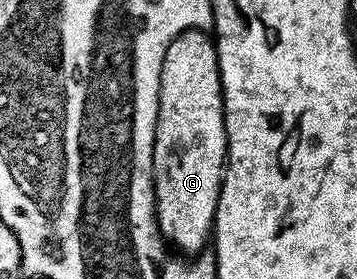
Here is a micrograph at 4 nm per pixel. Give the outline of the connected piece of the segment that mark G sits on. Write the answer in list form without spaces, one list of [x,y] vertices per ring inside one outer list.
[[[203,30],[183,32],[163,55],[153,150],[155,220],[163,239],[180,253],[199,254],[206,249],[203,248],[206,244],[208,247],[226,159],[223,87],[219,81],[219,55],[215,53],[214,39]]]

